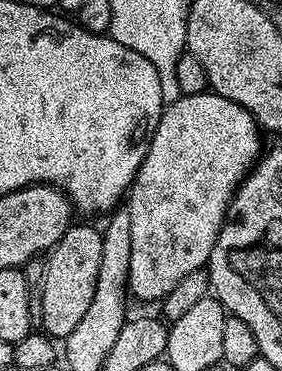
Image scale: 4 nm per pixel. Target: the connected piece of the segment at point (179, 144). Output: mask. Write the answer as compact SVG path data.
M206 90L199 94L191 94L190 96L181 95L173 104L164 105L159 122L155 126L152 136L149 138L149 148L145 151L145 157L139 166L137 176L127 193L127 207L131 214L131 266L129 267L128 291L132 295L134 292L141 300L160 302L164 300L166 294L176 284L183 282L183 278L187 278L187 274L202 271L208 265L209 255L215 246L215 238L219 238L219 230L225 221L227 206L233 201L233 196L237 193L237 188L241 185L241 181L253 171L257 161L263 155L261 136L263 137L262 129L251 113L243 110L243 106L239 106L235 102L223 98L212 90Z

